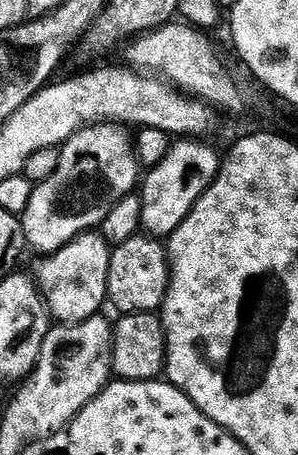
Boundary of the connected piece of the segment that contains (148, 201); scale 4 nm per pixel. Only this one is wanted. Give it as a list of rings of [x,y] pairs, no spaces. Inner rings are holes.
[[[180,139],[169,148],[164,161],[147,170],[139,190],[139,228],[147,236],[157,239],[171,237],[184,221],[185,215],[196,205],[196,200],[215,179],[222,164],[221,154],[215,153],[200,139]],[[177,143],[177,145],[176,145]],[[148,174],[148,178],[147,177]],[[144,185],[144,190],[143,189]]]

